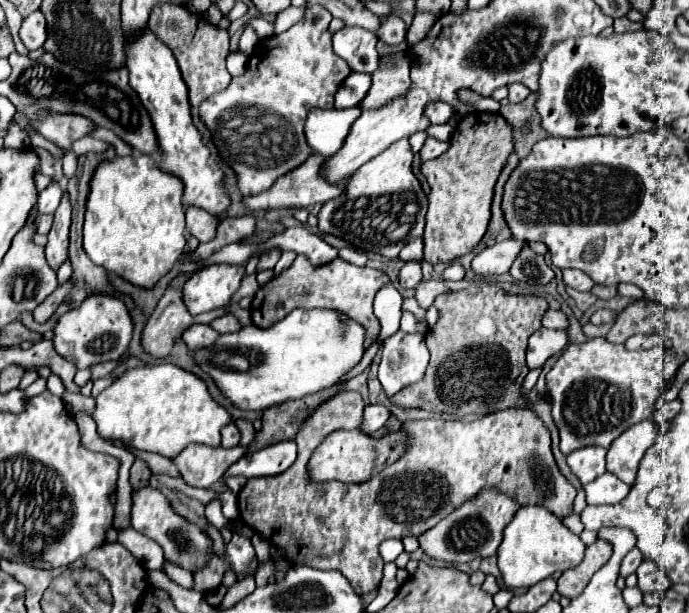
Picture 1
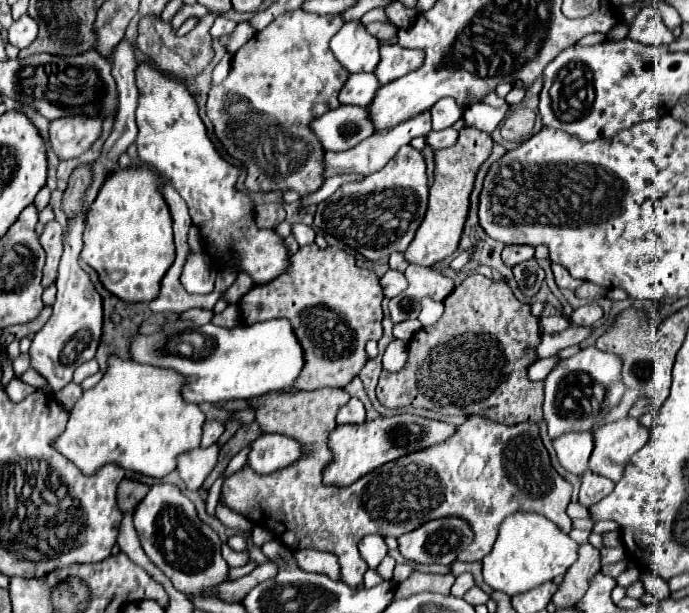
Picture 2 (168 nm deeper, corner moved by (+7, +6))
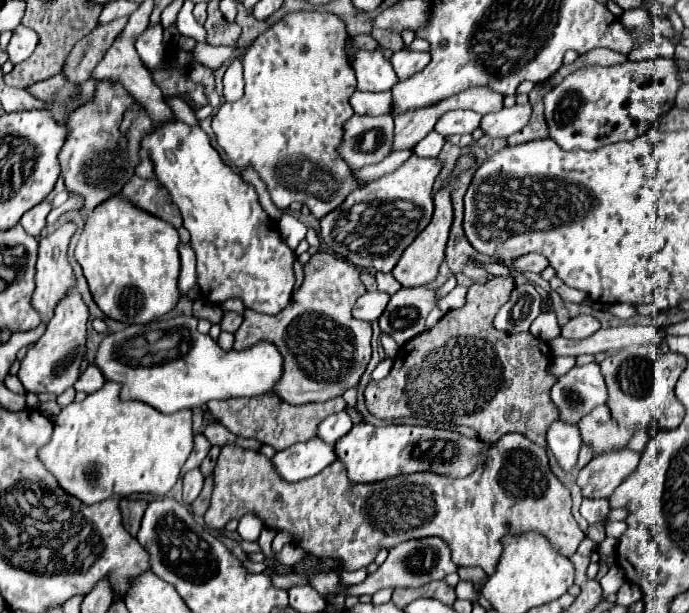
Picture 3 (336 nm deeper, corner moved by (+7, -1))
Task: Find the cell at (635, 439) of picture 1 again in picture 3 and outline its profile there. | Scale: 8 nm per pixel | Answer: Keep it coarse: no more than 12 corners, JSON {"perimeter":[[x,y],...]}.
{"perimeter":[[617,448],[579,470],[587,498],[609,498],[641,452]]}

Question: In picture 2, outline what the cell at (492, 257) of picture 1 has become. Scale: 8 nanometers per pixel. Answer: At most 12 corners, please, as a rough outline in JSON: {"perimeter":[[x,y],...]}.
{"perimeter":[[507,245],[503,261],[509,267],[535,255],[531,245]]}

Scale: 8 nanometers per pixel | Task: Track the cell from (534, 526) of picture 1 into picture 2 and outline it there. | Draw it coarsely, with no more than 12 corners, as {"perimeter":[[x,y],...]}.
{"perimeter":[[537,513],[501,523],[483,579],[509,597],[563,577],[579,545]]}

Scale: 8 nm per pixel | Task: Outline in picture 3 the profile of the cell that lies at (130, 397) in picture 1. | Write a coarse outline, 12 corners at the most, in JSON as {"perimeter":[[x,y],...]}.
{"perimeter":[[121,400],[55,418],[39,458],[85,504],[163,496],[193,450],[193,412]]}

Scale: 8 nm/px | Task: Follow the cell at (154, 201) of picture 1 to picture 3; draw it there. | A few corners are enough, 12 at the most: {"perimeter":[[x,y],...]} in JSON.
{"perimeter":[[123,196],[75,258],[105,316],[147,324],[179,298],[173,226]]}

